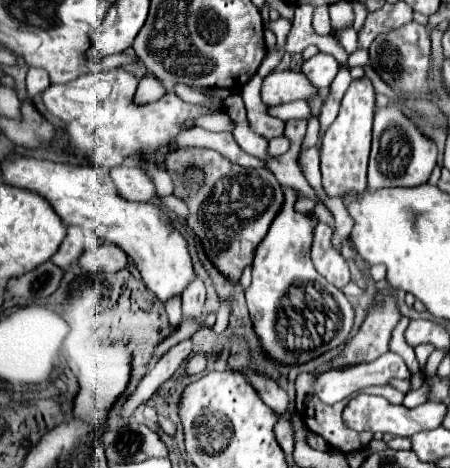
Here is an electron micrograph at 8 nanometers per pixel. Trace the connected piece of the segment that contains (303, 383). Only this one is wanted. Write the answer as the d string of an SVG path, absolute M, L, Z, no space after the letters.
M386 352L382 358L374 360L374 362L368 362L368 364L358 364L358 366L352 366L352 368L342 368L342 370L332 370L332 372L326 372L318 378L314 378L314 374L306 374L302 372L298 378L296 378L296 404L300 410L304 410L306 402L310 402L312 396L318 396L324 404L336 404L352 394L356 394L358 390L362 388L368 388L368 386L384 386L388 384L392 378L410 378L410 370L406 368L404 360L394 354L394 352Z

